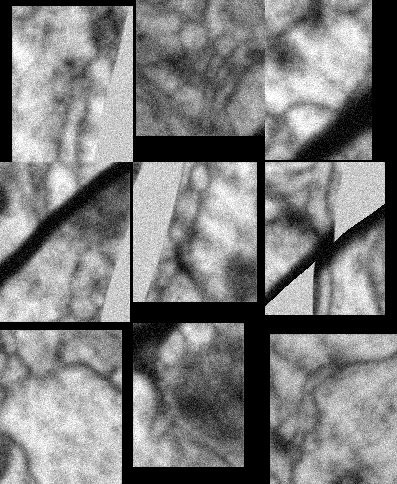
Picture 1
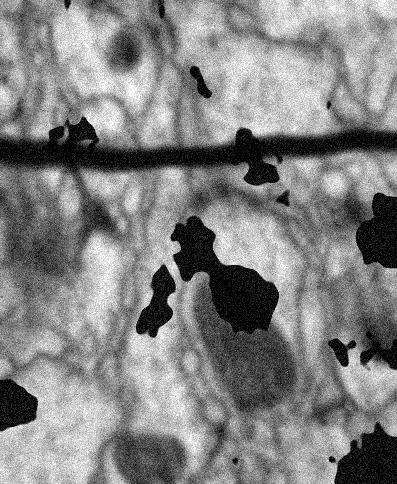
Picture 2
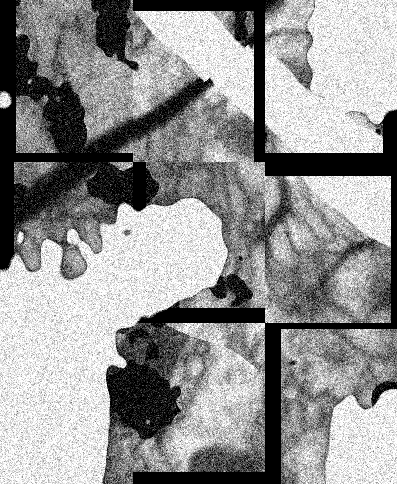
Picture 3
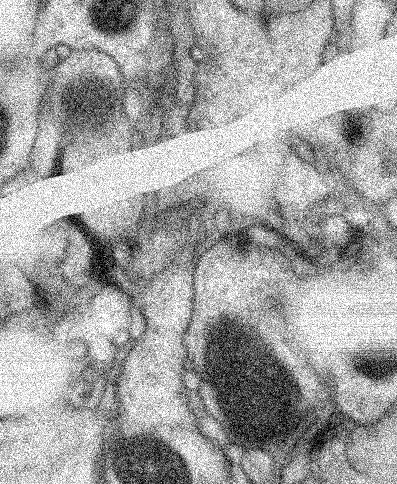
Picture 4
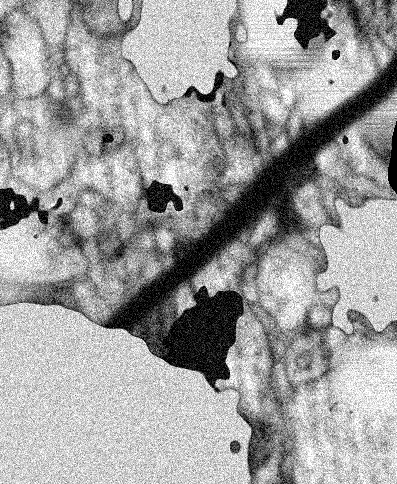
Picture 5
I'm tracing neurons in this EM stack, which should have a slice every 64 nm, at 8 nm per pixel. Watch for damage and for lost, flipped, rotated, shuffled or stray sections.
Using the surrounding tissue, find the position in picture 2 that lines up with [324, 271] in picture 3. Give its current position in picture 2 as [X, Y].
[20, 218]

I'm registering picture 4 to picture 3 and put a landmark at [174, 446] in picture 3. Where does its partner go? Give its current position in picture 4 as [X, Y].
[209, 466]

